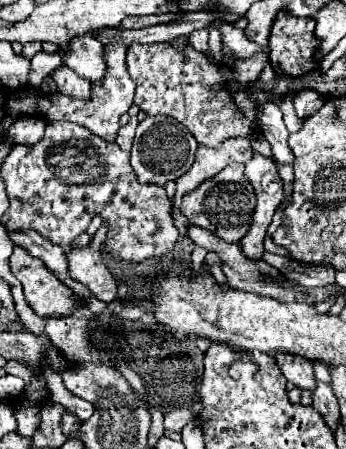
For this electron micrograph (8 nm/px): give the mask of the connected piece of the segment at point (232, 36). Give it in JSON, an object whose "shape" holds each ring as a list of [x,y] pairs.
{"shape":[[[223,21],[219,29],[221,29],[221,35],[223,35],[223,43],[235,53],[237,59],[247,59],[247,55],[255,55],[255,51],[259,49],[259,45],[247,41],[243,31],[233,27],[233,23]]]}

